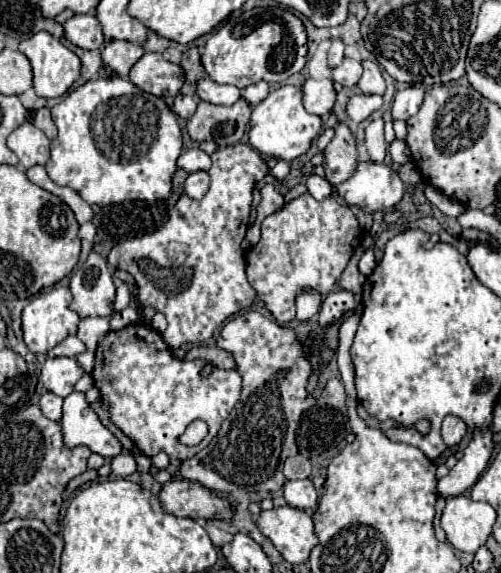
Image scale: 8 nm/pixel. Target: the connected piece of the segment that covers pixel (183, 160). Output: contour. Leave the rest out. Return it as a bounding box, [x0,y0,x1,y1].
[177,148,211,172]

